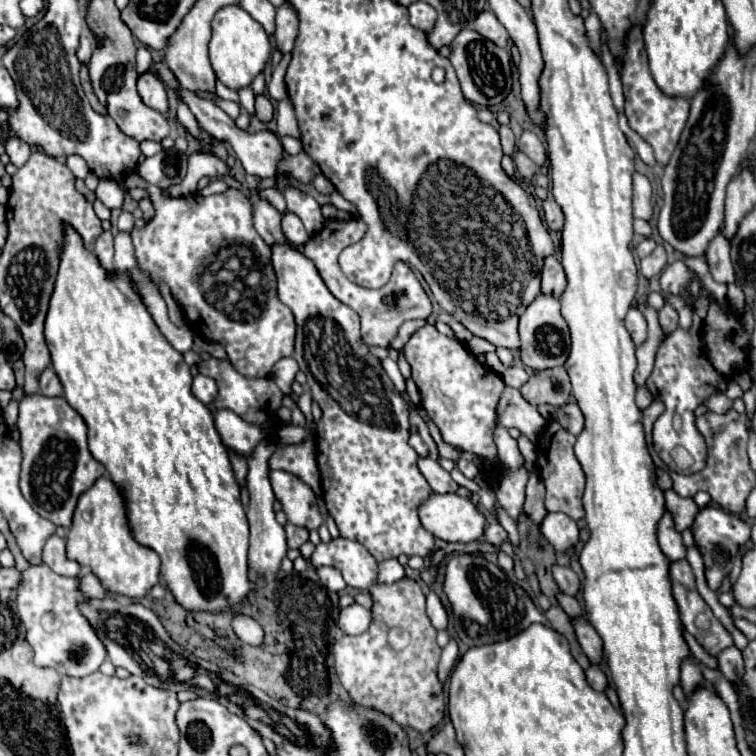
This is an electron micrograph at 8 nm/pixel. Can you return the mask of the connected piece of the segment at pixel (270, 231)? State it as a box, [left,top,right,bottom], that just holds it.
[249,190,285,246]

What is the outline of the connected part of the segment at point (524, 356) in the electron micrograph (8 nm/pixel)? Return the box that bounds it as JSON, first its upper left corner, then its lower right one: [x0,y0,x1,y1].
[519,294,571,370]

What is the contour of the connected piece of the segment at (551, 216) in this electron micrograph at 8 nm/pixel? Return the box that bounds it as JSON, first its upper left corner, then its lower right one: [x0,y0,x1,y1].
[543,196,565,230]

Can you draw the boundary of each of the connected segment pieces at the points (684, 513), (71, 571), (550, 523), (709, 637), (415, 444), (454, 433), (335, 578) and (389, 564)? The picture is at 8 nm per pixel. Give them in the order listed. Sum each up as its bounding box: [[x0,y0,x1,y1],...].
[[665,490,699,532],[43,534,79,576],[541,512,579,552],[669,558,733,656],[409,432,429,458],[403,324,505,466],[317,566,347,592],[377,560,405,584]]

